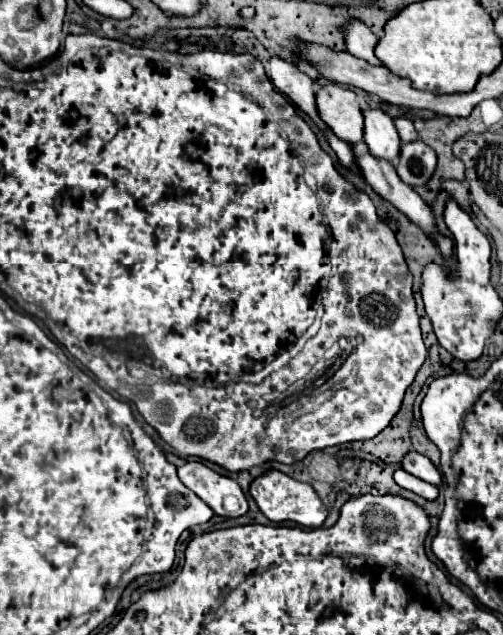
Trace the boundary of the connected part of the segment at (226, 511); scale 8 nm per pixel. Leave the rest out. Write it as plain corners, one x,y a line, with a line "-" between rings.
188,461
178,469
180,481
192,489
216,515
240,517
248,511
248,499
242,487
226,475
216,473
202,461

